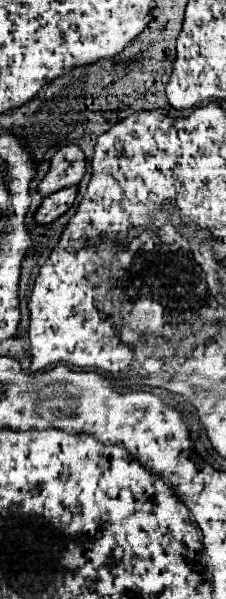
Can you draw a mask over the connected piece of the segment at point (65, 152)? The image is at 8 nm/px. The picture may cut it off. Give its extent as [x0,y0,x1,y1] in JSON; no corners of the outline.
[37,144,85,198]

